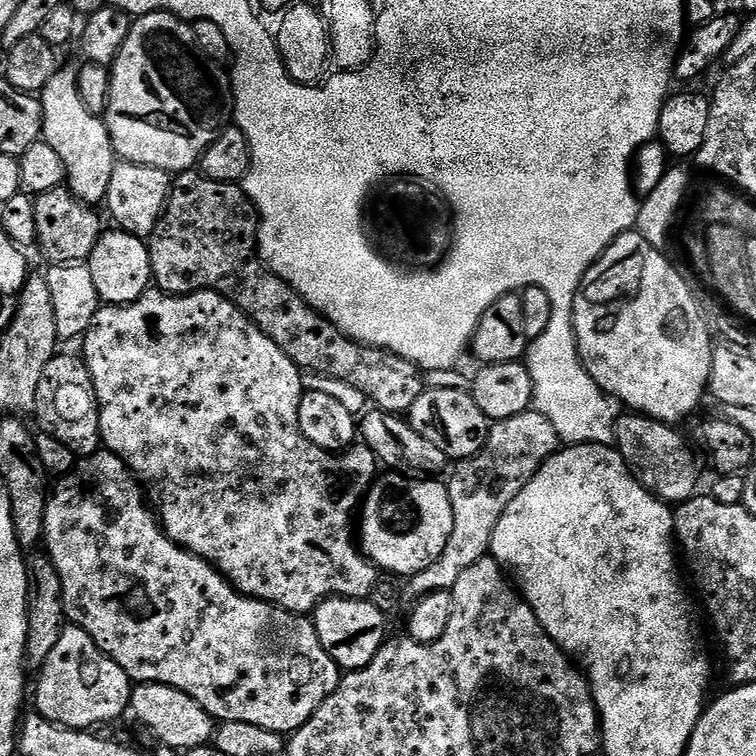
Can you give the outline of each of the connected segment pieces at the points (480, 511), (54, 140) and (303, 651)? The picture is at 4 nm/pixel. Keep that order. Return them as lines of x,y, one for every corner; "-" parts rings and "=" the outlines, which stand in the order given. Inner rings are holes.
529,410
514,418
495,421
488,429
488,441
484,449
468,460
458,460
451,465
452,473
446,477
446,483
450,502
454,506
454,530
450,534
450,542
446,542
444,553
433,564
426,566
426,570
407,581
404,600
408,606
414,606
432,592
451,590
454,582
458,582
459,576
469,566
474,566
474,562
489,555
498,518
502,518
510,502
522,494
530,478
549,456
557,452
561,444
561,438
546,417
=
57,67
54,78
38,94
44,115
43,143
54,146
62,158
66,187
77,200
100,206
107,201
110,174
115,170
118,157
111,151
112,139
107,123
95,116
86,106
80,93
80,73
75,67
=
101,450
93,456
85,456
64,476
55,481
51,489
46,518
44,519
43,547
46,554
54,562
54,570
58,570
58,578
62,582
64,595
64,615
75,627
86,630
90,638
105,652
122,670
128,679
142,684
165,684
171,688
182,690
194,698
212,715
216,722
250,722
250,726
262,726
262,730
291,734
297,732
309,718
334,694
342,679
342,670
326,654
322,642
316,633
316,625
307,615
288,612
268,604
265,600
254,600
239,592
227,576
221,574
214,565
200,556
178,547
168,533
164,531
157,513
150,507
146,499
145,489
139,480
129,472
127,465
114,453

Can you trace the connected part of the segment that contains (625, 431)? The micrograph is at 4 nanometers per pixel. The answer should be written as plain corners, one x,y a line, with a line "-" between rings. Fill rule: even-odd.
620,414
615,417
613,438
614,447
625,464
665,502
683,502
697,495
696,483
700,480
700,472
696,469
697,453
690,444
688,449
687,442
676,433
677,429
660,420
653,420
651,416
624,415
628,416

